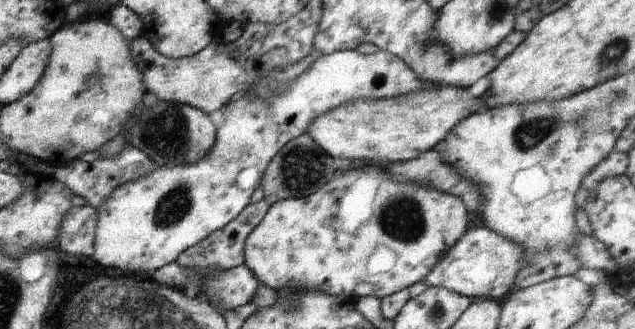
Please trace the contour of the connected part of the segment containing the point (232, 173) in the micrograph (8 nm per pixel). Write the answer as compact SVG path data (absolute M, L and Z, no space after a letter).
M342 50L320 56L305 72L287 84L278 96L263 100L255 94L226 103L223 107L226 122L217 131L216 143L204 159L189 166L157 167L143 178L119 185L96 208L98 221L92 259L102 267L124 269L130 273L151 273L163 265L176 262L183 251L230 224L250 204L252 191L261 185L261 177L270 160L286 143L304 134L308 124L316 117L352 98L395 98L434 90L437 85L444 84L422 81L405 61L393 53L380 50L366 55L357 53L356 50Z

